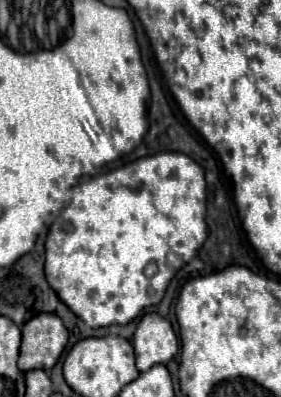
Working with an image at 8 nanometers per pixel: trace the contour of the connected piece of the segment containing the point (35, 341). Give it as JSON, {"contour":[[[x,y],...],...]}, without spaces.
{"contour":[[[37,314],[23,324],[21,332],[23,332],[23,338],[21,338],[21,352],[19,352],[19,368],[23,372],[35,370],[35,368],[49,372],[67,346],[67,328],[61,322],[61,318],[57,314]]]}

